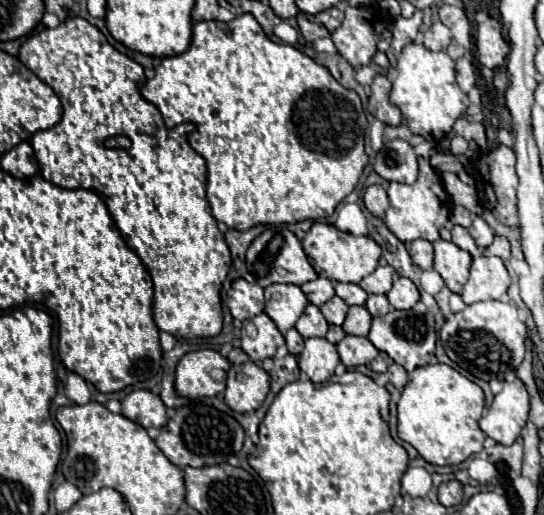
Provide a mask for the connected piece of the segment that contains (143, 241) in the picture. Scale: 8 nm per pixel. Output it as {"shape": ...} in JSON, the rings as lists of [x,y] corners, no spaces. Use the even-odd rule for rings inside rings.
{"shape":[[[83,17],[67,19],[55,29],[43,29],[31,35],[21,45],[19,59],[45,85],[53,87],[63,105],[61,121],[31,137],[43,179],[65,189],[91,189],[105,201],[125,243],[141,257],[153,277],[153,317],[161,331],[177,339],[219,335],[223,328],[219,291],[231,268],[231,255],[205,199],[205,159],[191,149],[187,140],[188,132],[192,131],[188,124],[193,123],[167,129],[159,109],[141,97],[141,87],[147,81],[143,67],[109,45],[105,35]],[[117,137],[127,137],[131,145],[107,147],[107,141]]]}

